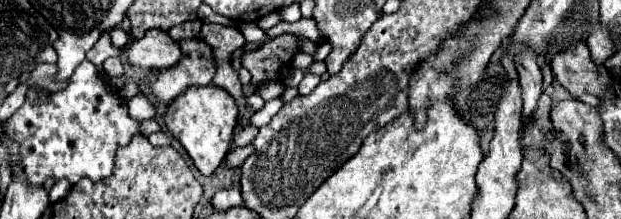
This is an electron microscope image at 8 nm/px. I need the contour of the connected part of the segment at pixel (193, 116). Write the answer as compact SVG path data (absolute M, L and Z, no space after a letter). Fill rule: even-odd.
M216 85L190 87L184 95L178 95L178 99L174 99L168 105L164 121L170 133L188 151L198 171L202 175L212 175L224 161L226 153L230 151L230 143L232 143L236 121L238 121L238 107L234 97Z

